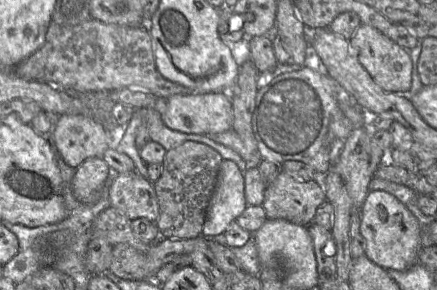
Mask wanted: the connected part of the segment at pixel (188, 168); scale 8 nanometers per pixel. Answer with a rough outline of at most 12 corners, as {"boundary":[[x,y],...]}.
{"boundary":[[196,141],[153,183],[160,238],[202,235],[222,161]]}

